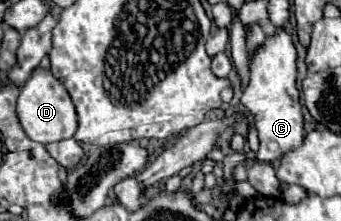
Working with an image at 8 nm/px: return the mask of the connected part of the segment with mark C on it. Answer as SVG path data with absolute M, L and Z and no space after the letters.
M276 27L266 43L250 59L250 81L242 93L242 105L254 117L260 133L258 161L276 161L286 151L298 147L304 139L302 107L296 89L296 47L292 43L288 27Z

